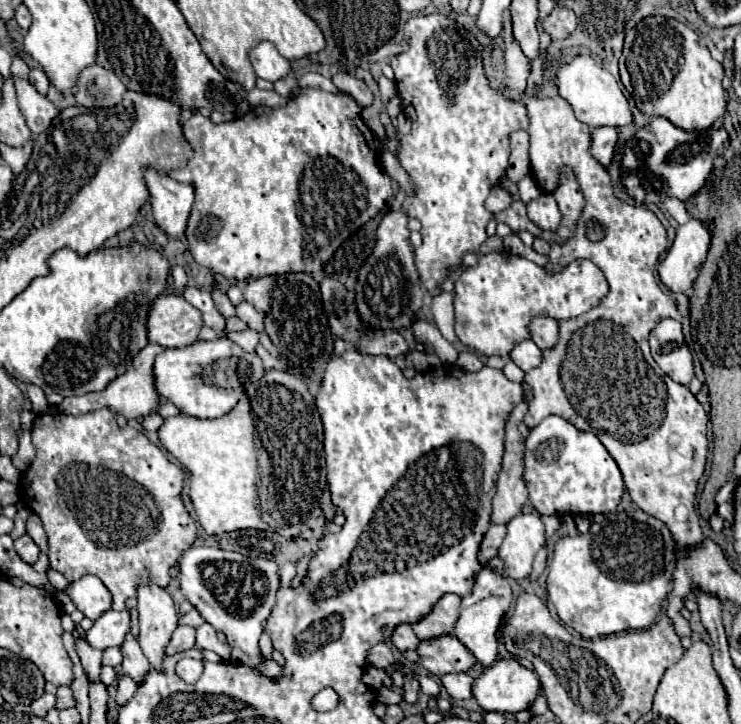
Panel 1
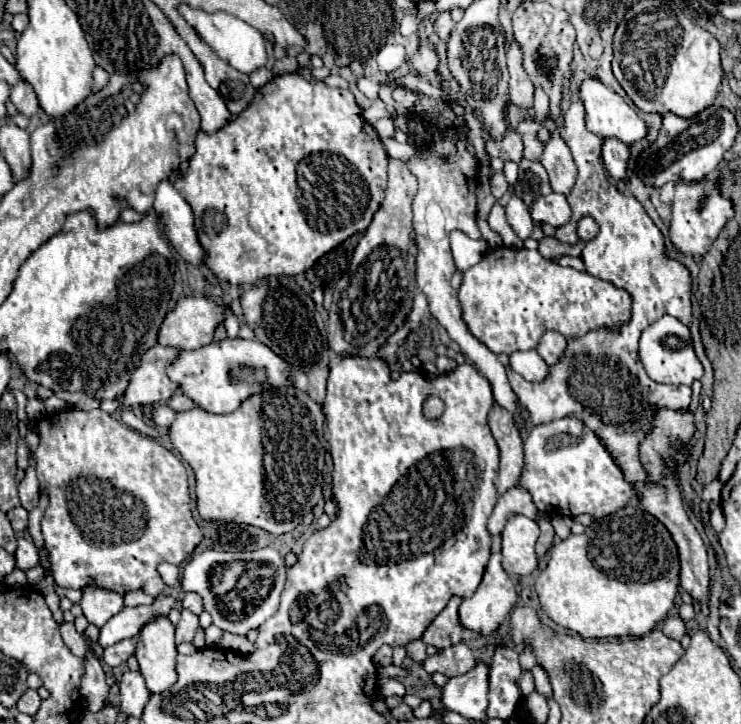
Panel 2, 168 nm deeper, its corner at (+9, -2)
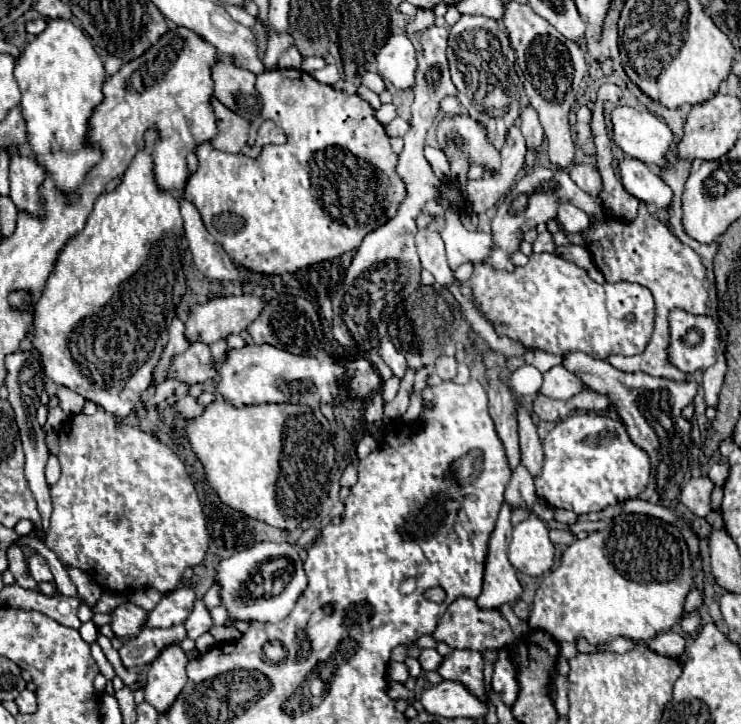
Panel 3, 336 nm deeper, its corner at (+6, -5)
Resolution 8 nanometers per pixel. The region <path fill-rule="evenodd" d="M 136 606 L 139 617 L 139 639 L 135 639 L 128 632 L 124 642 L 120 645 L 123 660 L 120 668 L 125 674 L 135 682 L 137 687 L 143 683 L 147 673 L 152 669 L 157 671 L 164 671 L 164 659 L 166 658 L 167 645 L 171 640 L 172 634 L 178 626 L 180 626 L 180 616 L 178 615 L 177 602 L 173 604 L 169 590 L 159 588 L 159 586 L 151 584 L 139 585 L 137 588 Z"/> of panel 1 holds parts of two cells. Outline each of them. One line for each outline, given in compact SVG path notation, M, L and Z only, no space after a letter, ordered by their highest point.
M151 584L139 585L137 588L136 606L139 617L139 645L152 669L164 671L164 659L166 658L167 645L171 640L172 634L180 626L180 616L178 615L177 602L173 604L169 590L159 588Z
M131 633L126 634L124 642L120 645L123 655L120 668L123 670L122 674L129 676L138 687L152 670L152 666L141 651L138 640Z

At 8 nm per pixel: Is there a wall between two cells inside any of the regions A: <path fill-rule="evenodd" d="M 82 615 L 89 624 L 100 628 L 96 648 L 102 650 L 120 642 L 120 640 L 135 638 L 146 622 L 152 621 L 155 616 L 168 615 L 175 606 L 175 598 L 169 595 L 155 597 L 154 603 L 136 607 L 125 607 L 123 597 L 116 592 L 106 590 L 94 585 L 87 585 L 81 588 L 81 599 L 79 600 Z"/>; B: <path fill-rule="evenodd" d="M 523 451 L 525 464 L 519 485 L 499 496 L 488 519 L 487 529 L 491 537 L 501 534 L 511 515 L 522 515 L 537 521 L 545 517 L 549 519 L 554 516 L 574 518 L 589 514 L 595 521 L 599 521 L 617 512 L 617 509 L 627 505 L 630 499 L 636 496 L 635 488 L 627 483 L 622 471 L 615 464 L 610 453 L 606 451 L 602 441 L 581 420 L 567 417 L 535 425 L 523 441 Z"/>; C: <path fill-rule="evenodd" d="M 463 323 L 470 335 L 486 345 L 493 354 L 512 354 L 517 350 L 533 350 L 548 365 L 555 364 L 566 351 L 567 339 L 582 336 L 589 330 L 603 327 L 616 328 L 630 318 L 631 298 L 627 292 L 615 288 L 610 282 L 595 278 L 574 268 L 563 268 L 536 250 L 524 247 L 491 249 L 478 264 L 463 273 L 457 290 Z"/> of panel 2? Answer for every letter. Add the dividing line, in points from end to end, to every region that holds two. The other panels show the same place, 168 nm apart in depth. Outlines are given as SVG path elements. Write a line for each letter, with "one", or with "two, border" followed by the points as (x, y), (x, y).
A: two, border (124, 607), (111, 616), (99, 627)
B: two, border (518, 485), (529, 493), (534, 506), (545, 516)
C: two, border (567, 338), (554, 329), (548, 329), (539, 337), (535, 348)

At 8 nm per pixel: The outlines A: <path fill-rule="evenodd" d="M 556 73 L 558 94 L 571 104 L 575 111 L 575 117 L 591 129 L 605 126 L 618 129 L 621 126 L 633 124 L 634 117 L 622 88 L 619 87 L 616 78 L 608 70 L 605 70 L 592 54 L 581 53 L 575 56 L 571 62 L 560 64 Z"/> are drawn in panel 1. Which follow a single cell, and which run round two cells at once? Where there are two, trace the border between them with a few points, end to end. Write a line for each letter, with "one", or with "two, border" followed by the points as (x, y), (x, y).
A: one

